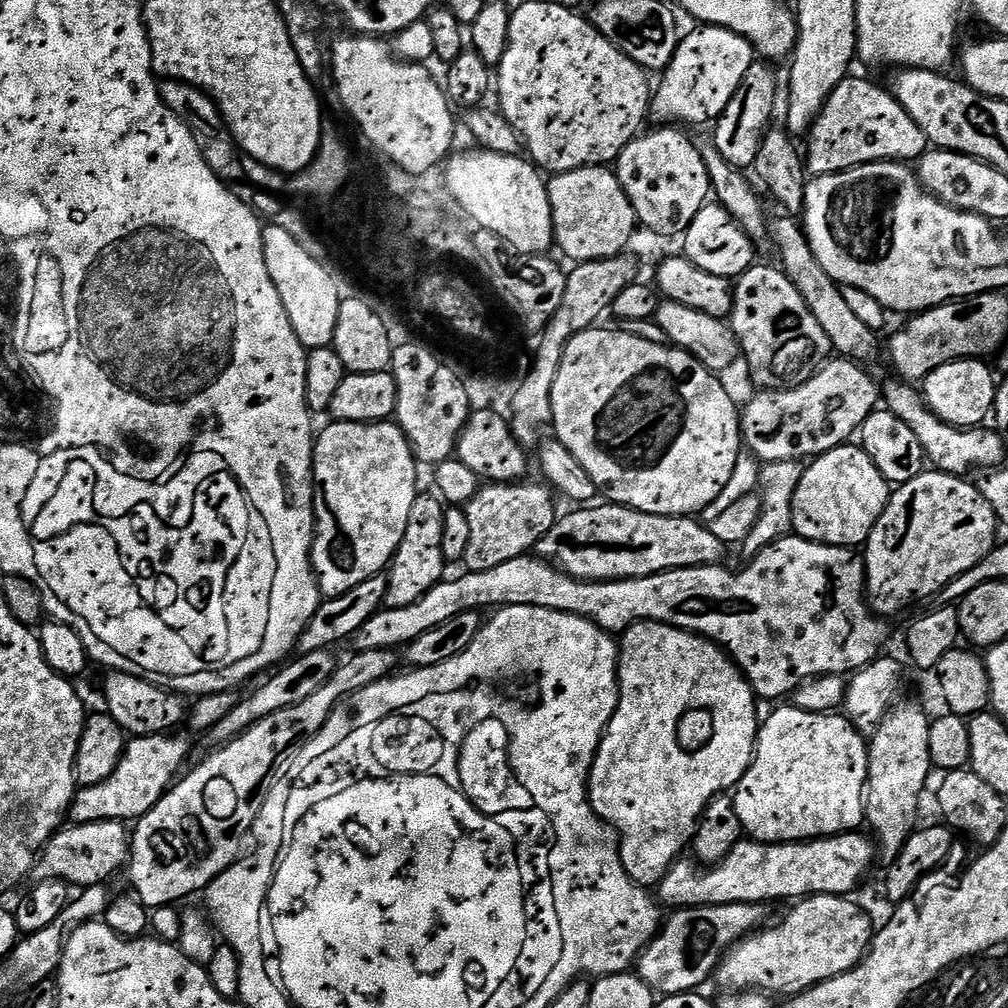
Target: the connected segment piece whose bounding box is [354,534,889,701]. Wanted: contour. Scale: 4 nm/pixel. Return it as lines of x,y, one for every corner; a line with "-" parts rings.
789,534
766,546
756,557
747,561
741,572
731,572
724,567
720,564
707,564
675,568
669,572
629,580
579,580
577,576
563,572
539,555
519,556
510,558
510,562
502,562
502,566
494,566
494,570
465,571
464,576
457,580
445,578
410,606
381,607
357,630
354,648
356,652
387,648
400,650
426,634
426,630
434,630
434,626
442,626
442,622
450,622
450,618
461,616
463,612
484,608
496,610
509,604
569,612
591,620
609,634
623,633
637,620
653,620
659,624
684,628
687,632
694,632
720,645
740,667
748,679
748,685
761,701
791,697
800,685
819,676
843,677
855,673
885,651
889,621
873,612
866,599
864,562
859,551
816,544
813,540
803,540
798,535

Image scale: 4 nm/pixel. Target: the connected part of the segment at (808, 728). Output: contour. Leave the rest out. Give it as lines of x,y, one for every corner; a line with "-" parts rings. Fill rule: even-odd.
786,706
777,712
772,712
761,723
760,735
756,738
756,754
752,758
752,765
735,786
732,801
738,810
738,818
742,822
744,832
751,839
759,840
761,844
794,844
819,840
825,836
838,836
842,832
859,829
865,823
864,794
868,786
868,746
865,737
850,723
847,715
832,712
807,712
805,709

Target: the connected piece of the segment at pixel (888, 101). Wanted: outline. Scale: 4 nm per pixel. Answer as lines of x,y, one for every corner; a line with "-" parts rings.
844,79
832,91
807,133
807,171
812,176
825,176
875,160
919,161
929,147
929,142
914,118
906,114
891,91
883,92
878,85
868,80
852,79

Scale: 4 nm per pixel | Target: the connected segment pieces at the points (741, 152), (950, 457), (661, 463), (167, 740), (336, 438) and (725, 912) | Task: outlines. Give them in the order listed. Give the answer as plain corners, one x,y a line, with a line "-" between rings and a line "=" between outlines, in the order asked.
753,62
750,70
746,70
746,78
742,78
742,86
738,86
734,98
730,98
730,106
726,106
726,110
714,124
714,143
718,146
719,153
726,162
741,170
753,167
764,134
773,123
772,111
776,108
776,76
767,67
771,68
767,63
=
895,379
896,380
890,381
888,385
886,383
883,385
883,403
886,405
887,411
892,412
898,418
902,418
902,422
906,422
906,426
910,426
910,430
914,430
914,435
917,436
918,442
922,442
924,455
930,461
933,469
949,472
952,476
963,477
965,474
968,474
964,472
972,472
975,468
988,468
984,470
992,470
1005,463
1004,444
1006,444
1006,440
1005,437
1000,435
999,431
991,430
992,432
987,432
987,427
984,426
978,428
955,428
949,424
943,424
943,422
928,409
928,403
924,400
919,387
905,382
903,379
=
585,327
584,331
577,332
567,344
564,345
564,357
560,360
560,369
554,378
552,387
552,423
554,435
557,440
582,462
582,470
590,474
592,481
596,483
597,489
604,492
613,504
620,504
623,508
633,508
646,514
658,514
659,516
690,516
695,517
718,494
726,482
730,482
730,474
734,474
734,462
738,462
742,451
742,416
738,411
738,404
732,401
730,393
724,389
724,384
719,375
706,367
700,360
695,360
689,352
682,348
669,346
667,343
655,344
644,336
636,336
635,331
622,332
608,328
=
180,734
131,737
114,774
110,774
106,782
89,788
81,787
77,791
70,809
71,819
77,824
89,824
99,820
135,822
145,816
172,787
174,781
181,775
180,767
188,760
189,737
176,735
=
338,420
329,423
329,428
319,429
312,449
312,482
314,485
314,511
316,514
316,536
312,539
312,571
316,573
316,581
320,583
320,591
325,597
341,596
354,586
366,582
366,578
379,576
392,563
392,555
398,550
402,538
406,534
406,526
410,522
410,506
414,506
418,495
416,489
416,468
418,461
412,454
412,446
408,437
395,422
377,422
375,424
355,424
=
705,904
702,908
681,908
663,921
659,932
638,957
638,974
661,997
677,996
683,992
696,992
715,973
726,953
735,948
746,936
751,936
765,923
763,904

